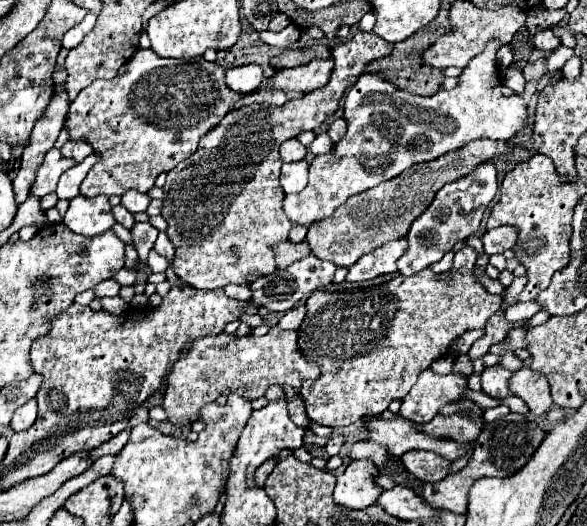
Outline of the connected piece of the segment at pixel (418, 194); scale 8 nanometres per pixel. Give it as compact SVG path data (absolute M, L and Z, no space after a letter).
M473 140L473 144L457 148L455 152L447 152L447 156L439 156L439 160L431 160L427 164L415 164L415 168L409 168L407 172L403 172L403 176L395 176L395 180L387 180L387 184L379 184L379 188L371 188L367 192L361 192L359 196L351 196L351 200L347 200L347 204L341 204L333 212L333 216L311 224L307 232L307 242L313 250L313 256L329 260L335 266L349 268L363 254L373 252L375 248L379 248L389 240L405 236L411 228L411 222L431 204L435 194L445 184L463 178L477 164L493 160L499 154L501 160L507 160L511 164L529 160L533 156L533 152L523 152L507 142Z

